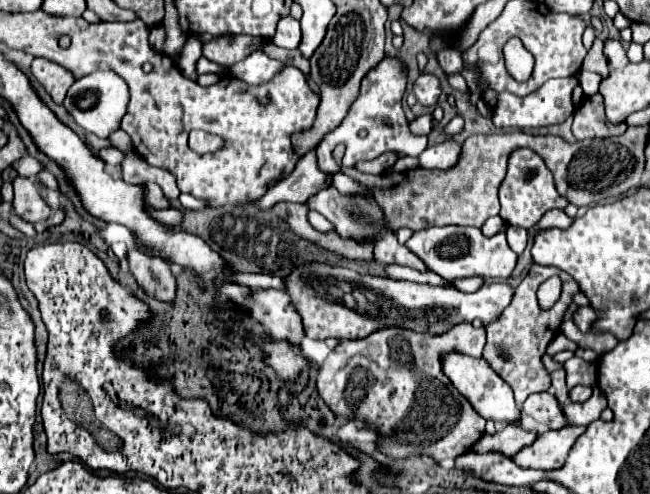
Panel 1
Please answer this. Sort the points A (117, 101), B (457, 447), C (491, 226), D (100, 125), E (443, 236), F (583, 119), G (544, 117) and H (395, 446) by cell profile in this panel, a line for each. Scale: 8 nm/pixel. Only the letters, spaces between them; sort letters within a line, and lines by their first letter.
A D
B H
C
E
F
G

